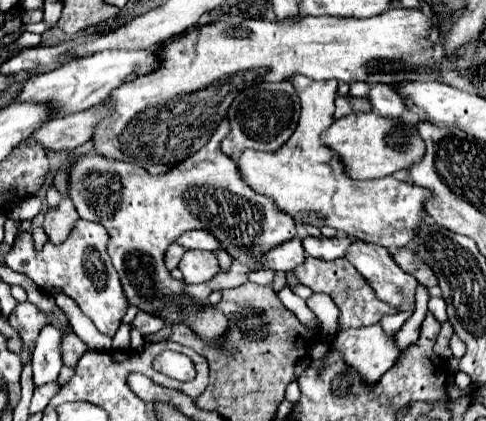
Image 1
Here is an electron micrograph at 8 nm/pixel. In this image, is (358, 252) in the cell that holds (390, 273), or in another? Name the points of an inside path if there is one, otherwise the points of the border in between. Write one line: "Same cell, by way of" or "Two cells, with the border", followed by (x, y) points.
Same cell, by way of (375, 267)

